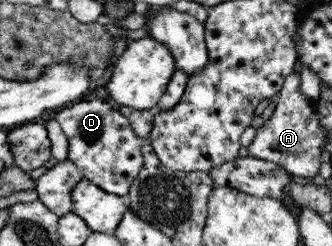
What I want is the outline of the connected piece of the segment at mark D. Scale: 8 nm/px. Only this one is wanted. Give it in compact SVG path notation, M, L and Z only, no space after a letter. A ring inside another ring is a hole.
M101 92L65 105L62 110L54 119L67 135L68 159L77 165L83 178L108 194L126 198L133 179L143 168L142 146L145 140L136 135L128 117Z

